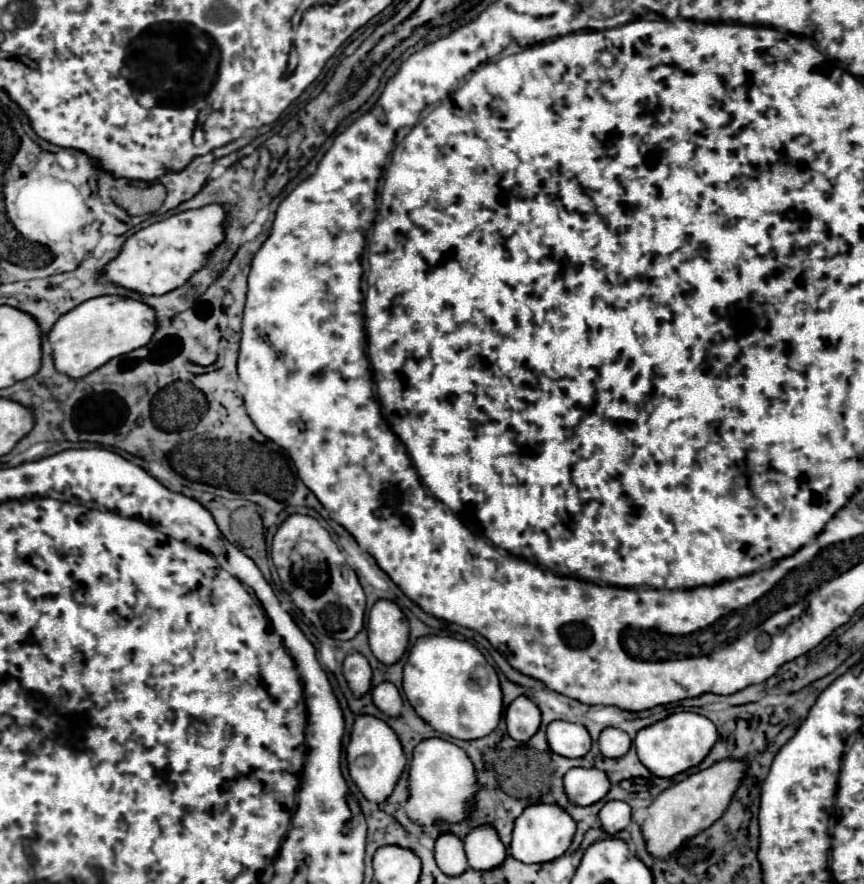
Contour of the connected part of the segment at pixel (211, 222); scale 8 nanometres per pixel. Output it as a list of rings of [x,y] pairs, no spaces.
[[[211,204],[199,210],[187,210],[141,228],[129,236],[121,252],[103,266],[99,280],[117,284],[139,294],[167,294],[183,286],[191,274],[205,266],[207,254],[213,252],[225,238],[225,210]]]

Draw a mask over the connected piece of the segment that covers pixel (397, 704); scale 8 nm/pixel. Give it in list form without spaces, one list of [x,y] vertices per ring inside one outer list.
[[[383,682],[379,686],[375,686],[371,690],[371,698],[373,698],[373,704],[383,712],[383,714],[389,714],[391,718],[399,718],[401,714],[401,696],[399,696],[399,690],[391,684],[391,682]]]

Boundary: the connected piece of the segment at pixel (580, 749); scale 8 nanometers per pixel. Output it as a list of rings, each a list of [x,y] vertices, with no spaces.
[[[555,720],[547,728],[549,748],[565,758],[581,758],[591,748],[591,736],[581,724]]]

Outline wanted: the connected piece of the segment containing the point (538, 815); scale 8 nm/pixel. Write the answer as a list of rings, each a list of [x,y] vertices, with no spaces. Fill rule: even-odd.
[[[533,804],[525,808],[525,812],[517,818],[513,840],[509,846],[509,854],[525,864],[543,864],[559,858],[565,854],[565,850],[571,846],[575,834],[575,822],[573,818],[555,804]]]

